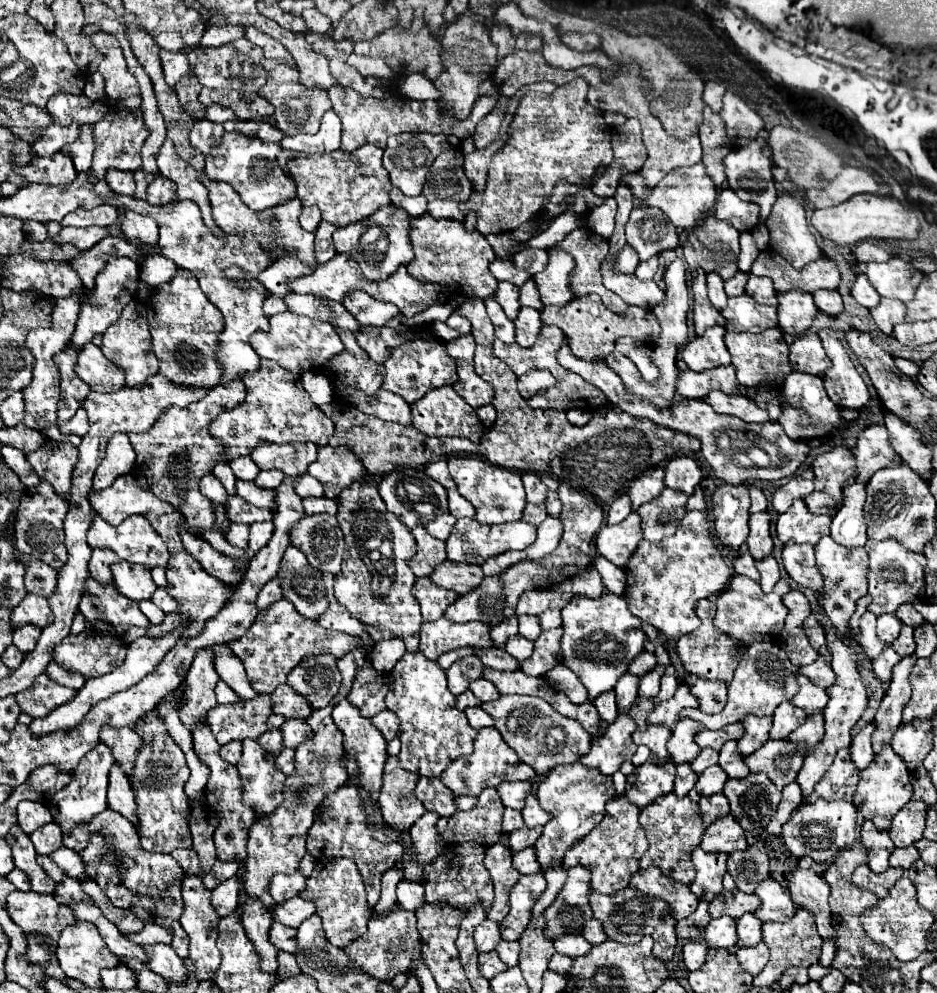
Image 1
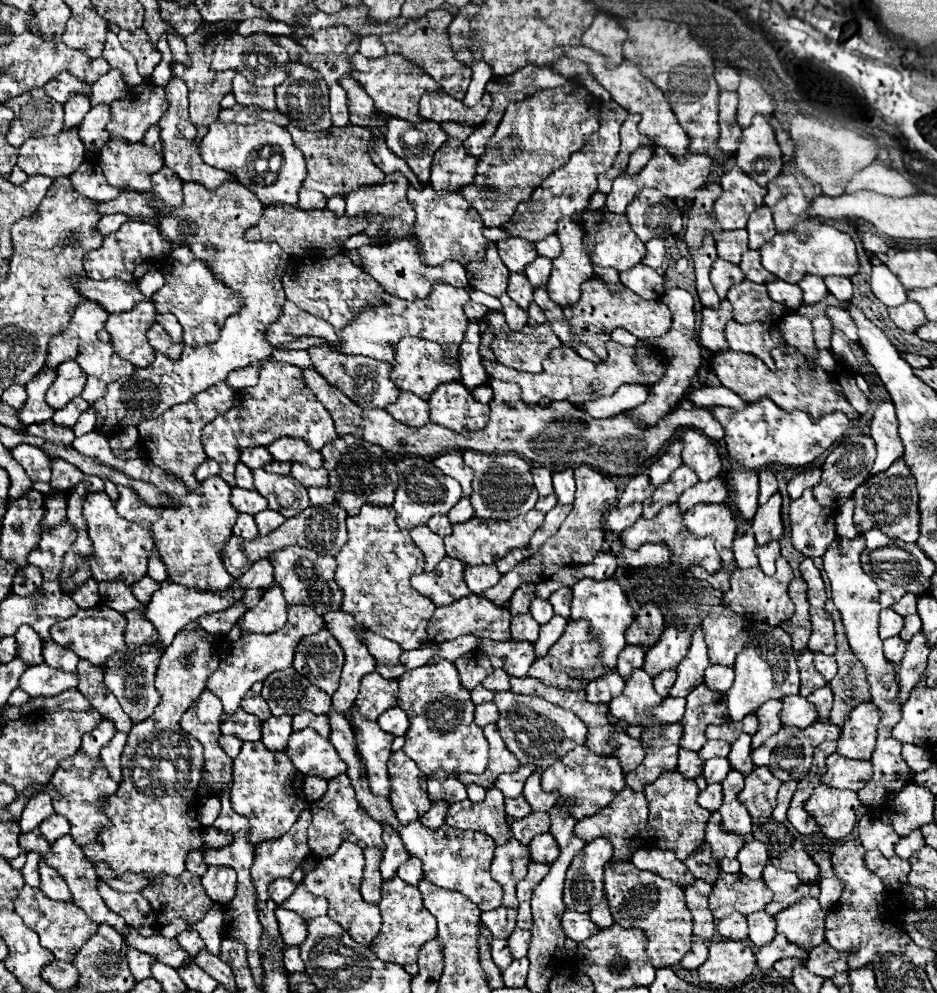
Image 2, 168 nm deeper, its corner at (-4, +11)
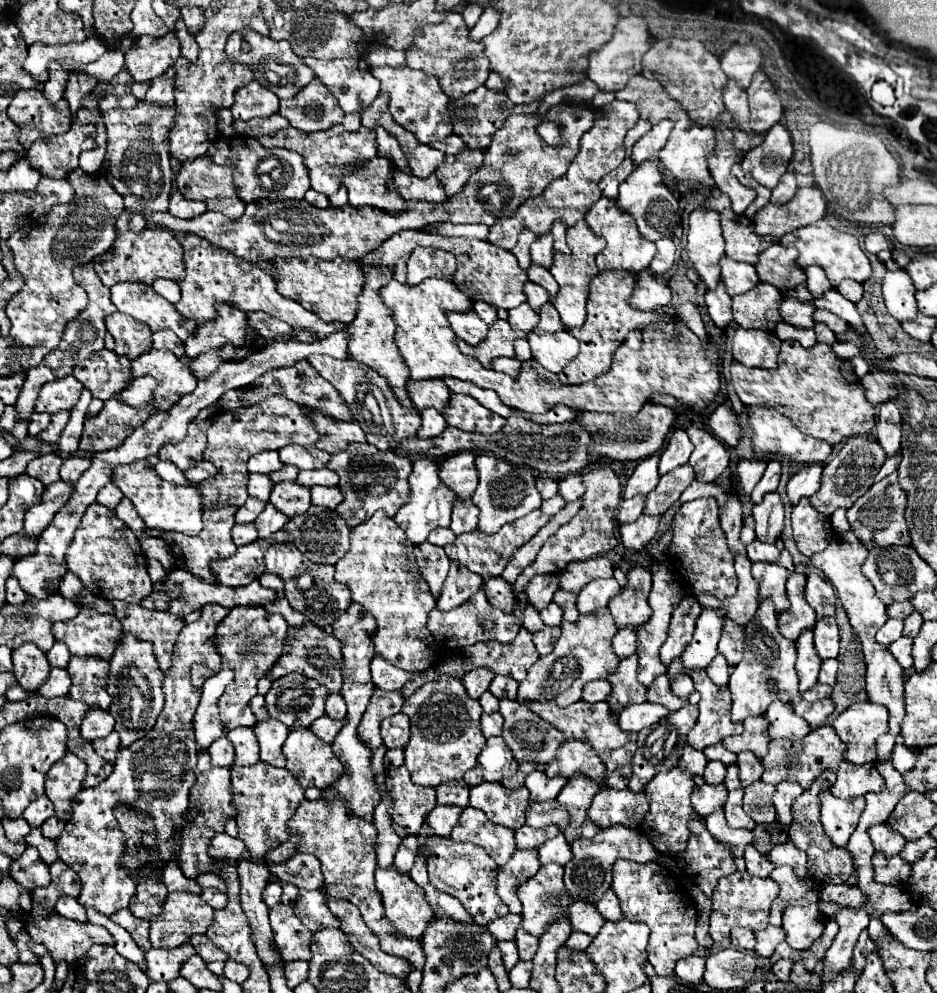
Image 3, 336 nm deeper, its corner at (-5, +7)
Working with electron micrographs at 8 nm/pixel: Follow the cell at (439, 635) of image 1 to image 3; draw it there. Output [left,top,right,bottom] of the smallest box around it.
[427,590,521,648]

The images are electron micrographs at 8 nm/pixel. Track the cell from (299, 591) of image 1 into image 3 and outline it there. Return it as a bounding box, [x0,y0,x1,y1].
[265,544,351,626]

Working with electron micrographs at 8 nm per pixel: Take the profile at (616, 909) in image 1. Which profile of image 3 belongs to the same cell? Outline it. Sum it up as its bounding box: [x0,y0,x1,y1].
[611,860,697,976]

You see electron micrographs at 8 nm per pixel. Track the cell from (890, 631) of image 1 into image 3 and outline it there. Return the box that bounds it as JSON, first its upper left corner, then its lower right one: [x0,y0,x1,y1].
[877,618,903,648]

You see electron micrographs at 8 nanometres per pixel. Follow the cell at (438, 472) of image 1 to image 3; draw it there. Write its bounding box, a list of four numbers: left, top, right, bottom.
[439,452,477,500]

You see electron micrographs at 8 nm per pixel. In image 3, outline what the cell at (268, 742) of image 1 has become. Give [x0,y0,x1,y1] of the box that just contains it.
[255,720,289,766]

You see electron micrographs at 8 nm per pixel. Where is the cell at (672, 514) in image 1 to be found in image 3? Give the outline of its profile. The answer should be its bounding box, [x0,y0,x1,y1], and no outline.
[645,464,695,516]

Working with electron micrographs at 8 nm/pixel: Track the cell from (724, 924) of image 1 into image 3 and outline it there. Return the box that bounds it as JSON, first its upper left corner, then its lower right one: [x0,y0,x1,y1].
[731,928,755,950]

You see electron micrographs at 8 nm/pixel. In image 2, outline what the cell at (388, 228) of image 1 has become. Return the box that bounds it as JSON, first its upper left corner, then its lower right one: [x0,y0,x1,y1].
[346,174,414,240]

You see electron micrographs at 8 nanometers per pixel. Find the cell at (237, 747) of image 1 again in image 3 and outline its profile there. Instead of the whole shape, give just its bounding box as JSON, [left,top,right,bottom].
[209,736,235,768]

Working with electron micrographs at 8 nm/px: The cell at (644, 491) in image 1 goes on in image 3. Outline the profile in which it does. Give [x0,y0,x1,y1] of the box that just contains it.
[659,428,693,476]

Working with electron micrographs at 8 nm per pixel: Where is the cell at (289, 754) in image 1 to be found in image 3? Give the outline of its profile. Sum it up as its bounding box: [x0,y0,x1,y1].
[283,728,345,788]

